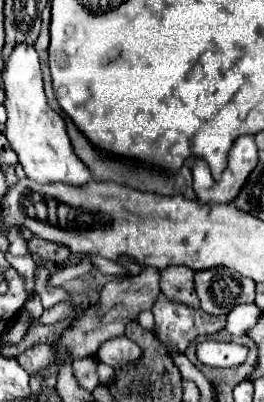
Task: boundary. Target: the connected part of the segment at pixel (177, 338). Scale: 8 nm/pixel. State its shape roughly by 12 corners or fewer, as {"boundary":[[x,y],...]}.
{"boundary":[[172,303],[152,305],[154,333],[170,357],[216,335],[226,315]]}

